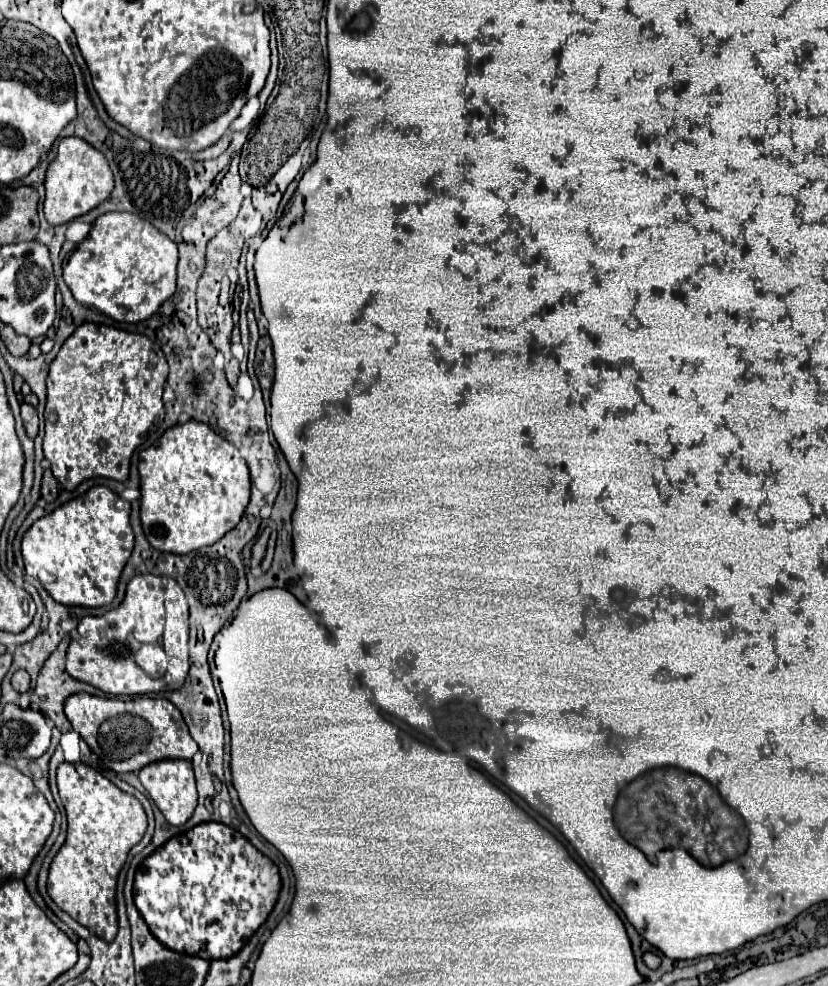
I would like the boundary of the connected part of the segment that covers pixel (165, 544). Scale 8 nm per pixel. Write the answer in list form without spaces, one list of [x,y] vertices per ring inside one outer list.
[[[189,420],[187,424],[177,424],[169,428],[155,444],[143,450],[139,454],[139,474],[143,532],[153,548],[171,554],[187,554],[191,550],[199,550],[221,540],[229,530],[239,524],[251,496],[249,468],[239,450],[207,424],[197,420]]]

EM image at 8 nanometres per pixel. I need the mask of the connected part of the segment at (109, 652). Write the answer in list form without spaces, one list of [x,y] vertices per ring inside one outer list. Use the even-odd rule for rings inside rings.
[[[141,574],[127,584],[125,600],[119,608],[103,616],[85,616],[77,626],[77,636],[67,650],[67,672],[79,680],[99,688],[105,694],[141,696],[149,692],[171,692],[183,686],[189,674],[189,608],[181,586],[167,576]],[[133,638],[137,648],[131,650],[127,640]]]

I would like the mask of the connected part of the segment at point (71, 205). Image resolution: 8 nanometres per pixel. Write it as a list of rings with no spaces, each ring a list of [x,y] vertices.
[[[61,138],[57,158],[49,164],[45,176],[45,218],[49,224],[67,224],[109,198],[113,190],[113,174],[103,154],[79,138]]]

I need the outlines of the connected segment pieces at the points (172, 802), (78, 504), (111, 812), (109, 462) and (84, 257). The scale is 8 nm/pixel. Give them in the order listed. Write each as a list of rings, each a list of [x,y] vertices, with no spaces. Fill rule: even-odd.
[[[163,760],[163,762],[147,764],[139,772],[139,780],[169,824],[181,826],[191,818],[197,806],[197,790],[195,790],[195,776],[189,760]]]
[[[95,486],[85,496],[59,506],[55,512],[39,518],[23,536],[21,550],[23,550],[27,574],[39,580],[41,586],[51,594],[51,598],[59,600],[59,604],[97,608],[113,602],[117,594],[119,576],[133,552],[135,536],[129,524],[129,514],[131,514],[131,504],[119,498],[107,486]]]
[[[63,762],[57,770],[57,786],[61,794],[61,802],[67,812],[67,840],[53,858],[51,870],[49,870],[49,882],[47,892],[51,900],[67,912],[73,920],[77,920],[81,926],[89,928],[97,938],[111,942],[117,936],[117,906],[115,906],[115,884],[117,876],[127,860],[129,850],[143,838],[147,830],[147,816],[137,798],[131,794],[121,792],[113,782],[103,778],[97,770],[79,764]]]
[[[81,324],[61,346],[51,362],[47,378],[47,408],[45,408],[45,458],[51,462],[53,476],[65,490],[75,490],[87,478],[113,478],[125,482],[129,478],[129,462],[135,448],[153,426],[159,404],[157,396],[167,380],[167,360],[163,350],[147,336],[117,330],[105,324]]]
[[[107,212],[95,220],[89,236],[73,250],[69,262],[63,264],[63,278],[77,302],[93,306],[117,322],[135,324],[151,318],[159,306],[175,294],[177,260],[177,244],[149,224],[149,220],[129,212]]]

